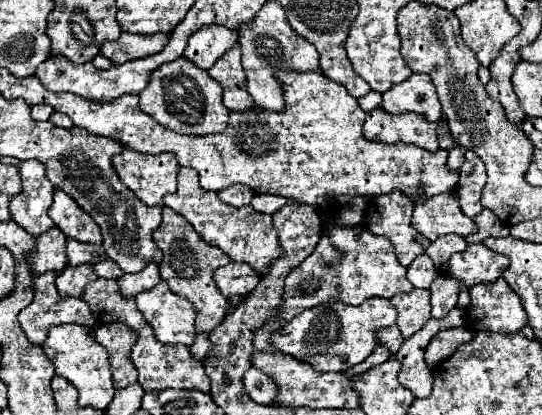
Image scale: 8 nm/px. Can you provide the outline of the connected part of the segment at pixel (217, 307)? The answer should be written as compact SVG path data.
M163 207L163 223L153 231L153 241L163 253L161 261L161 279L167 281L169 289L181 297L187 297L195 309L197 309L197 337L191 345L191 353L197 361L203 361L207 349L211 347L209 333L225 319L227 311L227 299L221 295L213 281L213 273L217 267L227 265L231 259L219 249L203 241L203 237L193 229L191 223L187 223L181 215L177 215L173 209Z

